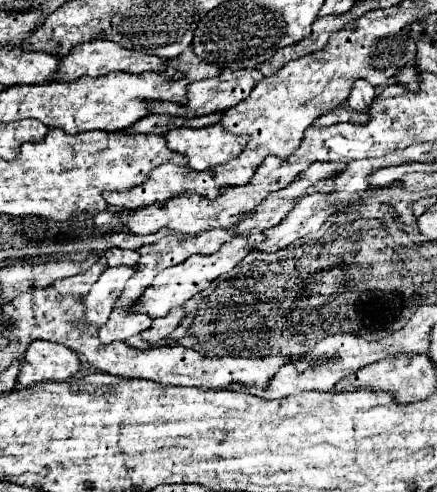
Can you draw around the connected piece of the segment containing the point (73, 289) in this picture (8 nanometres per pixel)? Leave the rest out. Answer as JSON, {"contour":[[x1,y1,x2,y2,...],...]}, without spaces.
{"contour":[[98,262,98,264,94,264,90,270,86,270,82,274,76,274,72,278,66,278,66,280,60,280,60,282,52,284,50,290,56,290,60,294,80,294,80,296,84,296,84,294,90,292,92,284,98,280,100,274,102,274,102,264]]}

